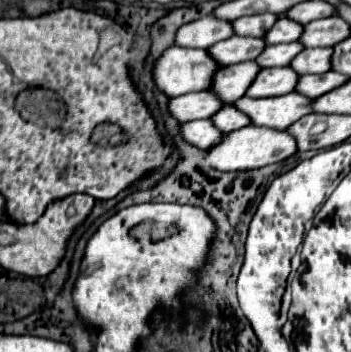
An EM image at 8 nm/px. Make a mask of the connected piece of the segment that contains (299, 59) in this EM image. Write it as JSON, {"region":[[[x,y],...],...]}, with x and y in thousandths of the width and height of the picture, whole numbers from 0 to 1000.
{"region":[[[875,136],[846,153],[829,176],[829,193],[863,210],[926,210],[943,199],[943,136]]]}

